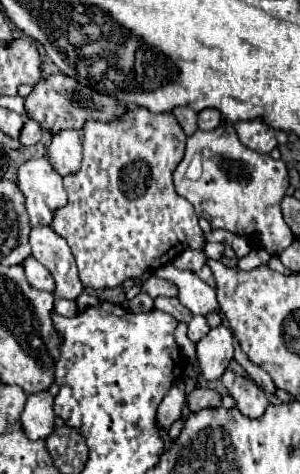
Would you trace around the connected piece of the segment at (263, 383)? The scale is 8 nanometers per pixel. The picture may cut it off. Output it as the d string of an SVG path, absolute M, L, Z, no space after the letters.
M234 335L234 359L236 359L244 369L246 369L246 373L254 379L254 383L256 383L256 385L260 385L264 391L274 393L274 383L272 383L270 375L246 357L246 353L240 349L240 341L236 339L236 335Z

